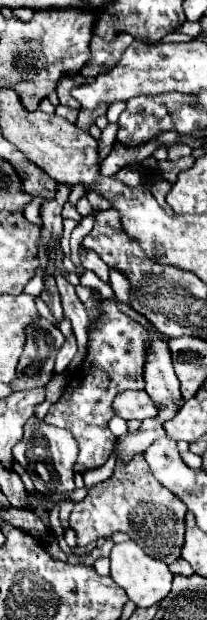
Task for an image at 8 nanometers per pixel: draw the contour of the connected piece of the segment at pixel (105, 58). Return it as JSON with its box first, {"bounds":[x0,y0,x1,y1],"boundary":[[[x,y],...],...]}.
{"bounds":[86,35,134,75],"boundary":[[[98,35],[92,37],[90,49],[92,49],[92,61],[86,65],[88,75],[98,75],[98,73],[108,73],[122,57],[122,53],[126,51],[126,47],[134,41],[134,37],[130,35],[118,35],[112,43],[106,43],[102,39],[98,39]]]}

